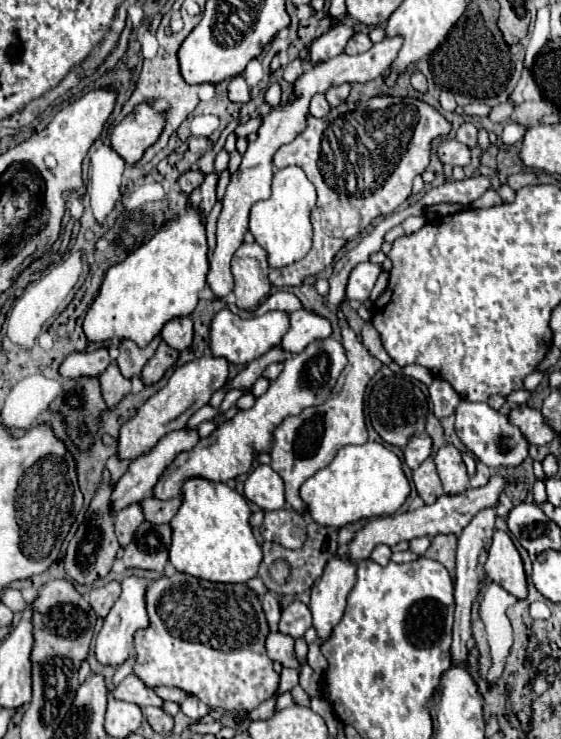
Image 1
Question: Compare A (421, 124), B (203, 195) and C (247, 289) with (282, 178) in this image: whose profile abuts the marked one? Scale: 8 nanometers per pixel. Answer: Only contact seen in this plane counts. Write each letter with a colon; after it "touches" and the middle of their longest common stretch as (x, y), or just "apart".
A: touches (309, 214)
B: apart
C: touches (264, 250)

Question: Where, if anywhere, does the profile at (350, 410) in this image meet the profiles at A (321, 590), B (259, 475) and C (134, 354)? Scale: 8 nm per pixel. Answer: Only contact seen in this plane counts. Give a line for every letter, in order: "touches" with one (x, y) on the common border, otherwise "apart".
A: apart
B: touches (283, 483)
C: apart

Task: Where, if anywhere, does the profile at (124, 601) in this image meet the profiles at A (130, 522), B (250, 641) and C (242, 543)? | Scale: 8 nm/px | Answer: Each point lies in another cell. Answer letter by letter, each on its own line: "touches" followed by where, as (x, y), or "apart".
A: apart
B: touches (147, 615)
C: apart

